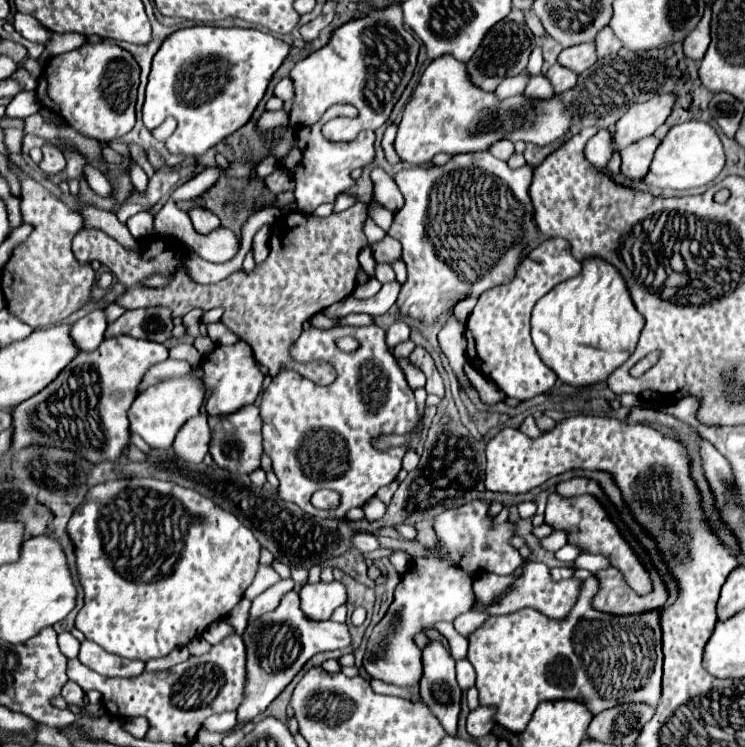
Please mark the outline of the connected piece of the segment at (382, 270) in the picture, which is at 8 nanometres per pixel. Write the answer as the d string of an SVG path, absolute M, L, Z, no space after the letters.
M376 264L376 274L374 274L382 284L386 284L386 282L390 282L390 280L394 280L394 270L392 270L392 266L390 264Z

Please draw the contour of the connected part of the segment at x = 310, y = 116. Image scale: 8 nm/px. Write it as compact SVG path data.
M400 2L386 8L370 8L362 18L348 20L334 28L330 42L300 60L290 72L296 88L294 106L290 110L290 128L316 124L334 104L352 104L360 112L362 130L376 130L388 120L398 96L410 82L418 48L420 42L404 26Z

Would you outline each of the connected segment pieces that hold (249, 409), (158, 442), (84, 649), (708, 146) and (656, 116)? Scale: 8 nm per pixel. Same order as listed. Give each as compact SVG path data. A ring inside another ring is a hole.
M248 404L240 408L240 412L232 412L228 416L210 416L210 430L212 430L212 440L210 440L210 454L214 462L236 474L252 474L254 470L260 468L262 460L262 420L260 412L254 404Z
M194 366L194 380L192 378L170 378L164 382L158 382L146 390L142 390L136 400L132 402L128 410L130 430L138 434L142 440L146 440L152 448L170 448L174 442L176 432L198 414L202 402L204 402L204 390L196 378L202 378L200 366Z
M90 640L82 642L78 660L84 666L88 666L90 670L94 670L102 676L110 676L110 678L112 676L120 676L120 678L138 676L146 666L142 660L128 660L128 658L122 658L122 656L108 654L96 642L90 642Z
M692 120L692 122L672 126L668 130L668 134L662 138L654 154L650 170L644 176L644 182L656 188L688 190L688 188L696 188L712 182L720 174L722 166L724 166L724 150L716 130L706 122Z
M664 94L628 108L628 112L616 122L616 132L612 134L616 150L624 150L626 146L654 134L654 130L670 116L672 104L674 96Z

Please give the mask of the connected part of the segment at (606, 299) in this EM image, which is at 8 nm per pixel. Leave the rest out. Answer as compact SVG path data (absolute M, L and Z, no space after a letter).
M584 260L580 276L552 288L552 292L540 298L532 310L532 342L536 350L542 362L554 370L564 384L570 386L592 386L606 382L608 376L634 352L642 328L644 318L634 308L620 272L604 260Z

